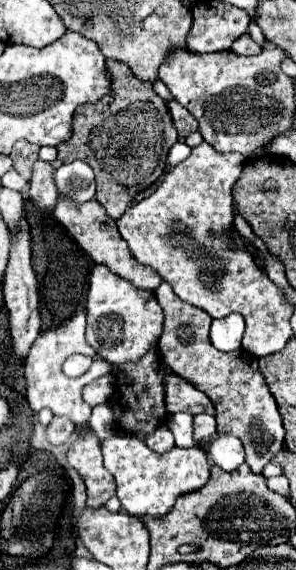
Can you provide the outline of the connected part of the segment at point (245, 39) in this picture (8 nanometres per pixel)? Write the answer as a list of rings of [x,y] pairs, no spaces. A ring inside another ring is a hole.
[[[245,33],[239,39],[235,39],[231,51],[237,53],[237,55],[257,55],[259,51],[263,51],[263,47],[259,43],[255,43],[249,33]]]

